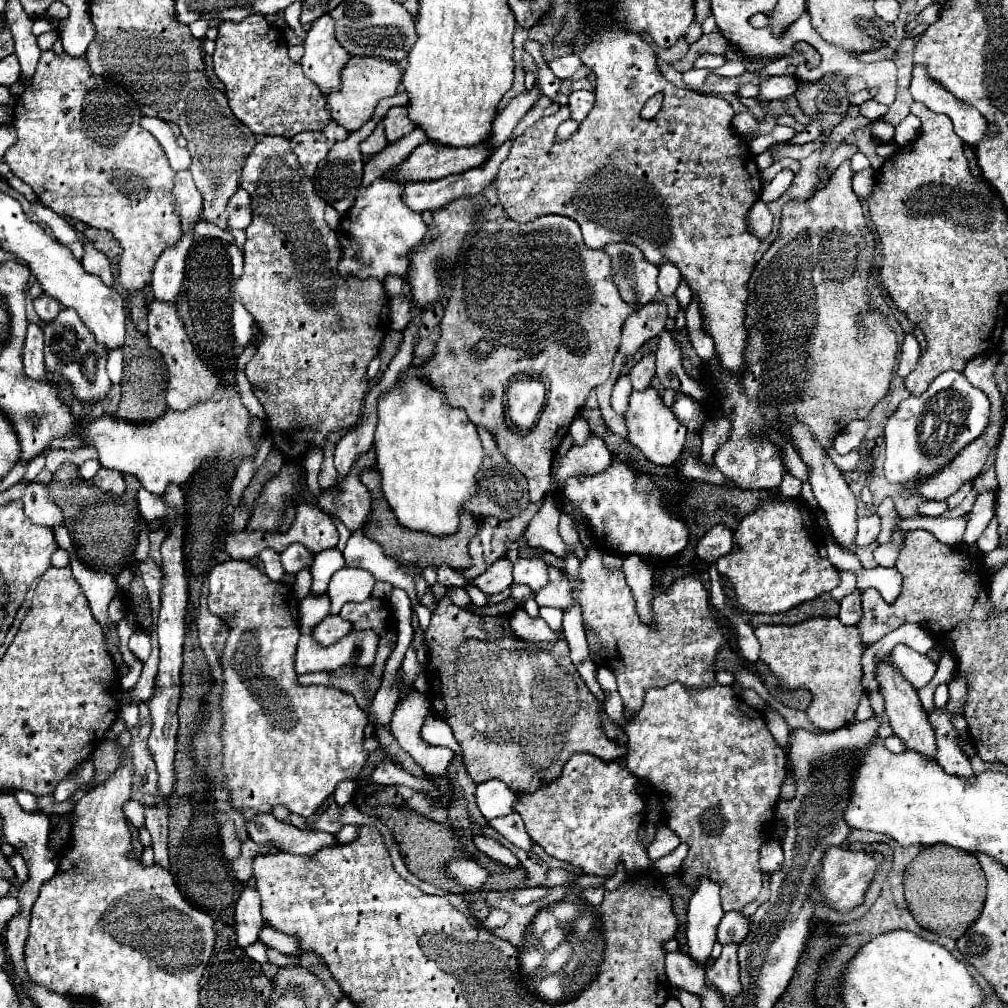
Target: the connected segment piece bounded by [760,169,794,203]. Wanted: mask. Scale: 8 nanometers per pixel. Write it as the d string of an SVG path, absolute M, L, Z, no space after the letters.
M780 171L770 183L766 183L764 185L764 189L762 189L762 201L764 203L770 203L770 201L776 201L776 199L780 199L784 193L786 193L786 189L792 185L792 181L794 181L794 173L792 171Z

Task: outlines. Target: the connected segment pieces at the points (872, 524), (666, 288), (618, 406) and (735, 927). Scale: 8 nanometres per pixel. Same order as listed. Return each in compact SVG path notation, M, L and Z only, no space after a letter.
M870 515L864 519L858 519L858 531L856 531L856 545L858 547L866 547L870 543L876 541L880 533L880 517L878 515Z
M662 265L660 269L660 277L658 277L658 289L664 297L670 297L676 293L678 285L680 285L680 275L678 275L678 269L674 269L674 265Z
M620 375L618 381L614 383L612 389L612 409L618 413L624 413L628 407L628 399L632 393L632 385L630 385L630 377L628 375Z
M726 913L718 927L718 941L722 945L742 943L744 937L748 935L748 929L750 929L750 921L742 921L740 913Z

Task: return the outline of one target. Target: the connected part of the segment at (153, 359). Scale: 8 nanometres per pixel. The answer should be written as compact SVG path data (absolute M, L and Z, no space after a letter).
M124 345L124 379L122 379L122 399L116 411L118 419L132 423L152 423L166 413L166 387L168 371L162 365L162 357L150 345Z

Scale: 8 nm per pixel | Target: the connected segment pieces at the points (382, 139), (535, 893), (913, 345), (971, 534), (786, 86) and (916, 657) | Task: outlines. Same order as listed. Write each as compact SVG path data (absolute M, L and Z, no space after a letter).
M382 123L374 129L374 133L362 143L362 153L364 155L374 155L374 153L380 153L384 147L388 145L388 141L386 141L386 135L384 135L384 127L382 127Z
M534 887L534 889L520 889L516 895L512 895L512 899L518 903L518 905L528 905L528 903L534 903L542 897L548 895L548 889L542 889L542 887Z
M912 333L906 335L906 341L904 341L904 347L902 347L902 359L900 359L900 369L898 369L898 377L906 377L908 373L912 373L912 369L916 367L916 361L920 357L920 347L918 347L918 341Z
M994 491L980 493L972 511L968 513L968 525L964 531L964 541L968 541L968 543L978 541L982 531L988 527L992 515L994 515Z
M770 77L760 85L760 97L764 99L784 99L794 95L796 91L796 77Z
M896 645L892 655L890 655L890 663L894 665L894 669L898 669L904 679L914 687L920 689L926 683L930 683L930 679L934 677L936 671L936 663L932 663L928 659L928 655L916 653L914 649L906 647L906 645Z

